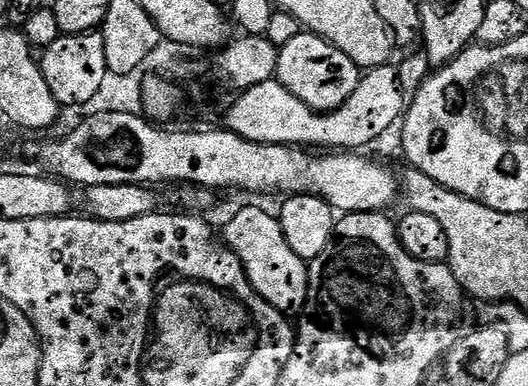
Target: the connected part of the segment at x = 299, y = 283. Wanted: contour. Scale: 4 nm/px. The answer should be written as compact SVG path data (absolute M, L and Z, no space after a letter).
M248 205L229 219L228 226L222 232L222 240L238 255L248 273L248 282L254 286L259 297L266 299L278 312L285 315L291 314L291 309L303 310L308 301L308 265L298 255L294 255L294 251L290 251L290 243L286 243L286 235L282 235L279 216L272 214L271 217L266 210Z

